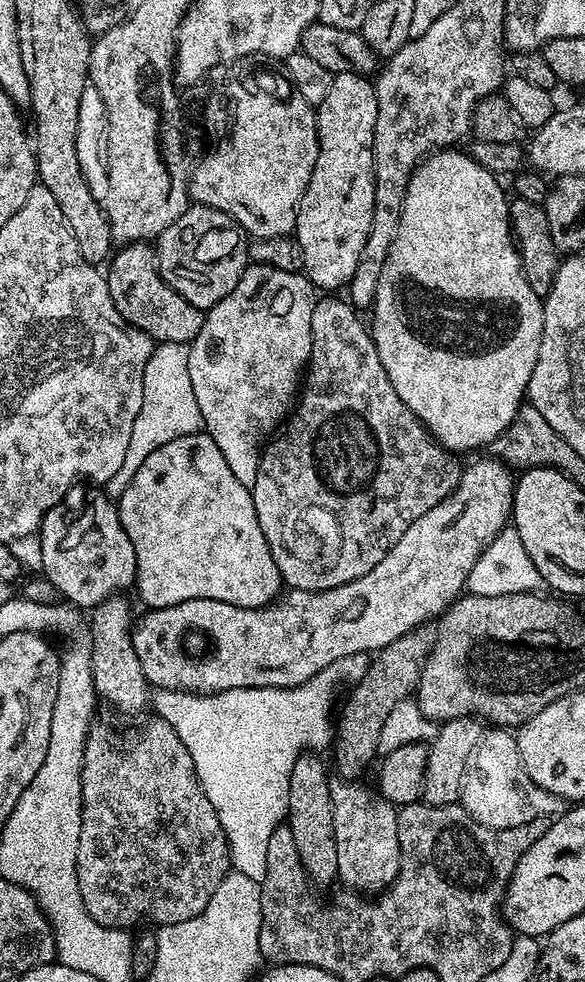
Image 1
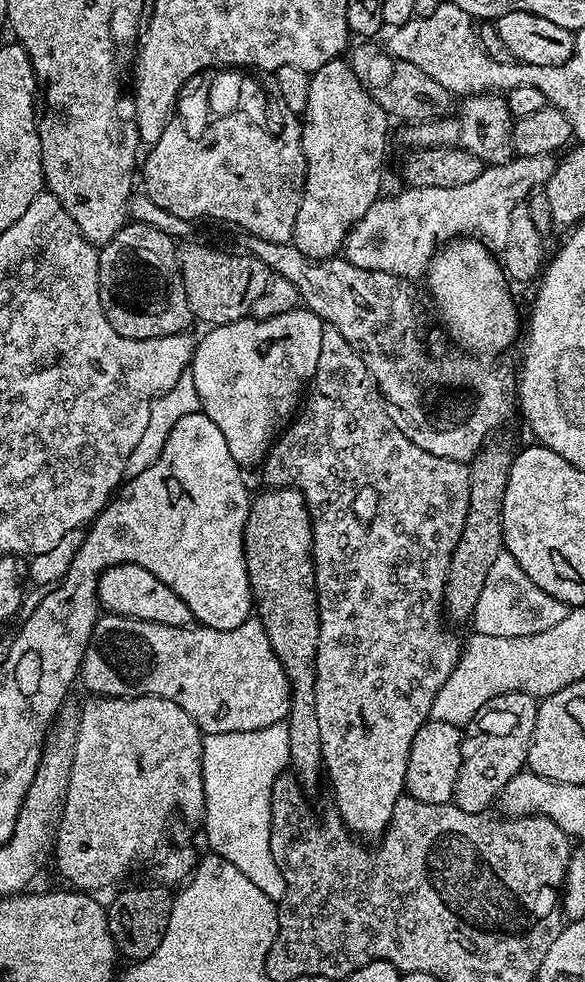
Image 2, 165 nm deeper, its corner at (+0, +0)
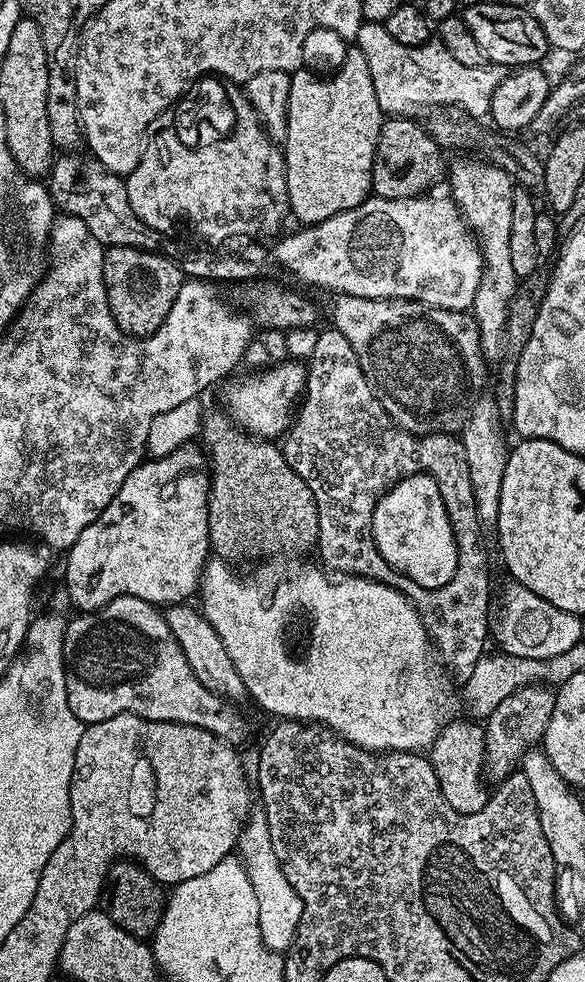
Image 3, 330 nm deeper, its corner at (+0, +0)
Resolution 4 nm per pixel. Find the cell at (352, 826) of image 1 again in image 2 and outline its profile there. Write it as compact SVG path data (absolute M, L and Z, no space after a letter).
M325 324L322 330L322 354L318 354L318 370L311 378L306 399L295 419L281 431L269 448L262 471L268 488L297 488L304 495L308 512L312 516L312 564L316 567L316 609L320 612L320 633L316 639L314 710L318 710L318 734L322 734L322 768L326 773L327 783L328 780L332 783L332 792L336 795L340 823L349 833L368 842L379 841L388 828L394 806L405 791L404 779L414 734L418 734L418 730L430 719L435 696L450 677L461 653L461 637L456 637L447 628L449 625L445 620L444 587L450 570L450 558L458 546L458 540L462 538L466 514L470 510L468 469L469 465L465 461L438 458L438 454L430 454L422 450L422 446L414 446L414 442L410 442L410 438L406 438L406 434L402 434L402 430L394 426L366 362L362 362L350 342L346 342L346 338L342 338L342 334L334 330L334 326Z

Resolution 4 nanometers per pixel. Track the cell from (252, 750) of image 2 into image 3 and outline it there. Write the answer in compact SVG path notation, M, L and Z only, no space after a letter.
M263 810L253 811L244 823L244 830L240 833L238 859L248 871L250 886L254 886L254 894L258 898L258 926L262 930L262 942L271 952L283 954L291 948L292 939L296 936L298 922L302 918L302 898L298 898L298 890L290 886L278 858L274 858L270 830Z

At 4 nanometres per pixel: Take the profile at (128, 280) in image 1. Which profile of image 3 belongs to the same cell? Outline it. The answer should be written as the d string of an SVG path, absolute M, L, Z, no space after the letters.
M118 246L108 248L104 254L104 285L110 310L114 314L114 322L127 336L153 336L162 322L166 322L185 279L175 259L159 251L147 252L141 248Z

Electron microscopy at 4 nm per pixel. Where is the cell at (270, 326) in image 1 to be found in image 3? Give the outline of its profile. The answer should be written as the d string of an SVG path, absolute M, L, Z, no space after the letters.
M283 362L253 371L250 375L253 376L244 376L241 380L229 379L223 385L223 407L245 432L259 436L261 440L275 441L276 436L283 437L292 426L294 409L306 387L305 365L300 362Z

